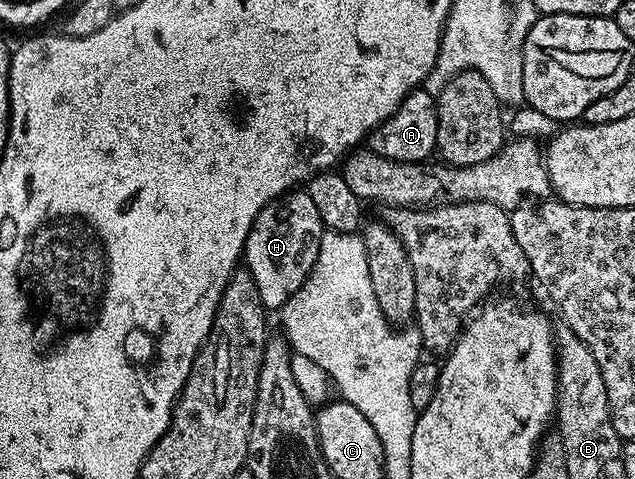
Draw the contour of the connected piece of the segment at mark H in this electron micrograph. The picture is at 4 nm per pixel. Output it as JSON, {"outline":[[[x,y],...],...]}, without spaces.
{"outline":[[[289,191],[258,211],[258,219],[254,219],[244,244],[242,261],[258,287],[258,295],[262,295],[265,310],[280,311],[306,282],[318,259],[318,247],[324,232],[318,207],[314,207],[314,199],[310,199],[306,191]]]}

